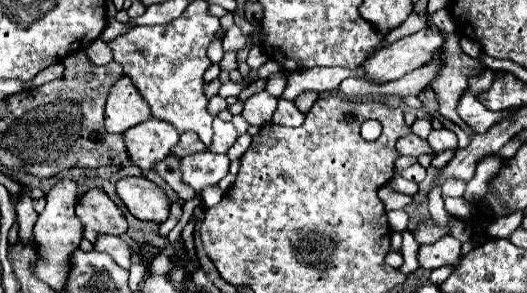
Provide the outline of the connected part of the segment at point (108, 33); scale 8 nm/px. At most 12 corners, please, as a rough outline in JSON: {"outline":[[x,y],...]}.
{"outline":[[114,18],[108,20],[100,38],[112,40],[132,24],[120,24]]}

